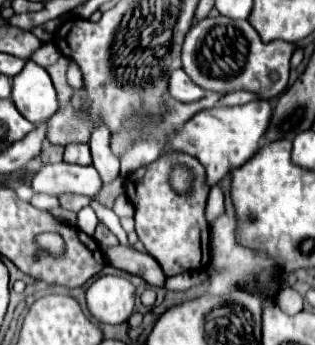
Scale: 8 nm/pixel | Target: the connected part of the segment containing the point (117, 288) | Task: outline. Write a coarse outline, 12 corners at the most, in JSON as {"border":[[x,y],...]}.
{"border":[[98,277],[86,291],[90,313],[124,323],[136,287],[126,277]]}

